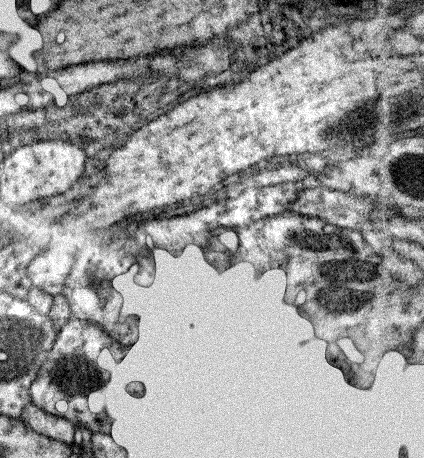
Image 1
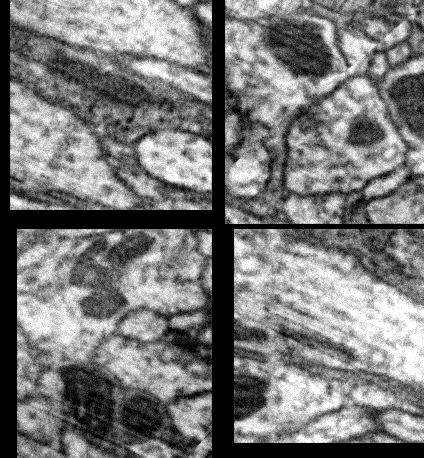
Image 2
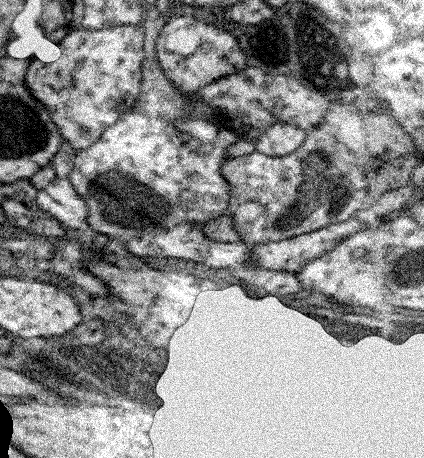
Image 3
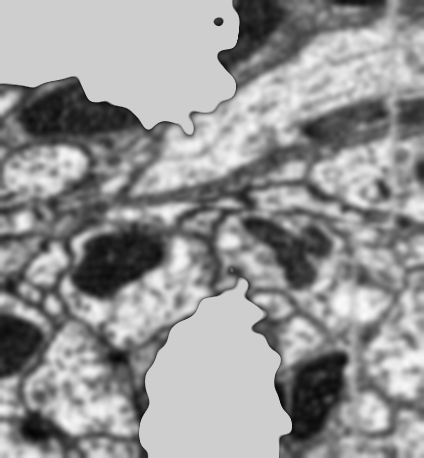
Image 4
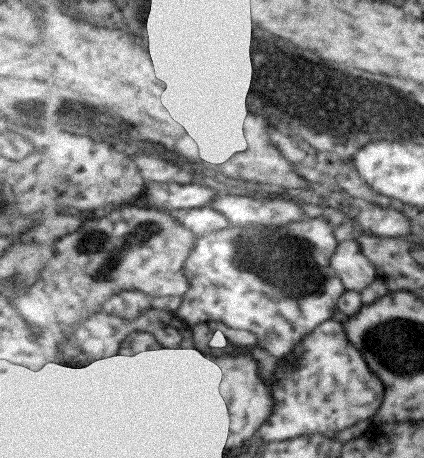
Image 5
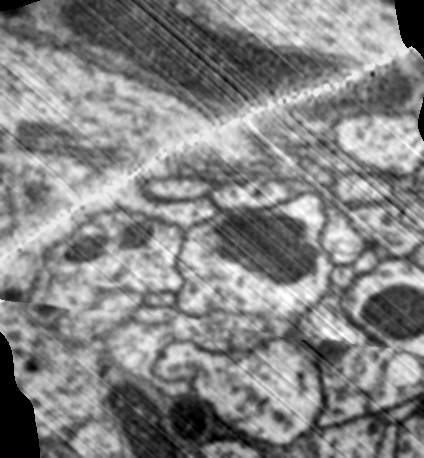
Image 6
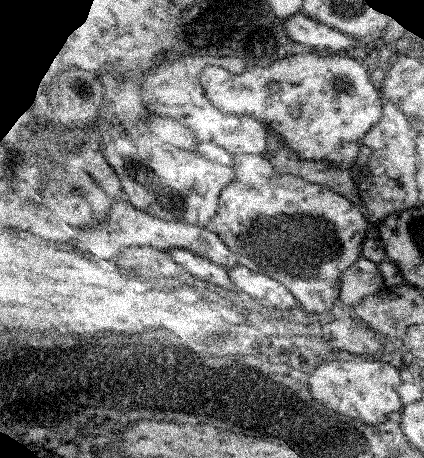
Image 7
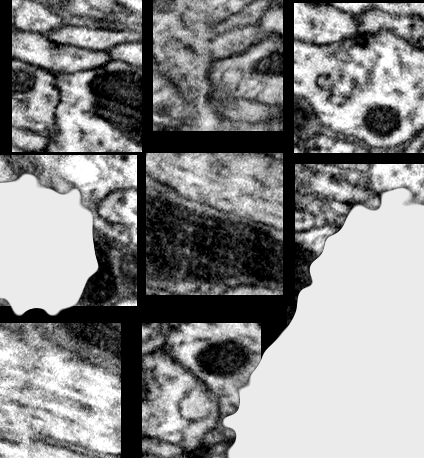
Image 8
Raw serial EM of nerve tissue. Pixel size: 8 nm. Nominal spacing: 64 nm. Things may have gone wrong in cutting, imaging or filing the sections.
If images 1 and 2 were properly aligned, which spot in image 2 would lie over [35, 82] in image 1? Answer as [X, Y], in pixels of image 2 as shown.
[184, 70]

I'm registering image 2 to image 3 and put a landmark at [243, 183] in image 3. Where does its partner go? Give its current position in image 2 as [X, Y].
[182, 284]

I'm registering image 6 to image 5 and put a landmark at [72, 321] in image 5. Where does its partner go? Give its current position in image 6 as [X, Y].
[111, 338]

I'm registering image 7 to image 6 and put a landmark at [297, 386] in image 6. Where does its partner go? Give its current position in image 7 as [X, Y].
[344, 121]

